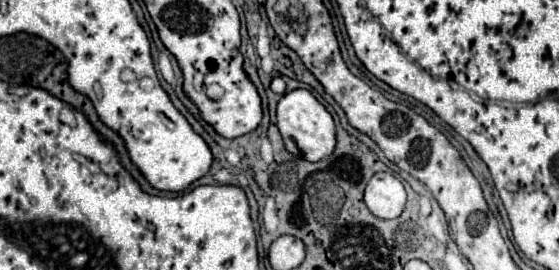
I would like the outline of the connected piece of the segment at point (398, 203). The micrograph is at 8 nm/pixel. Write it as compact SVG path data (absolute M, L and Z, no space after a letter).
M374 173L366 187L364 203L372 215L380 219L396 219L406 205L402 181L392 173Z

